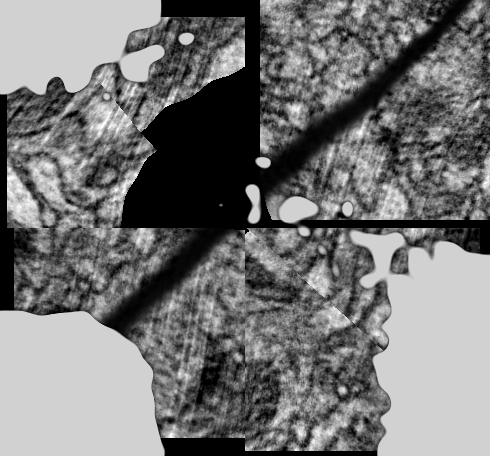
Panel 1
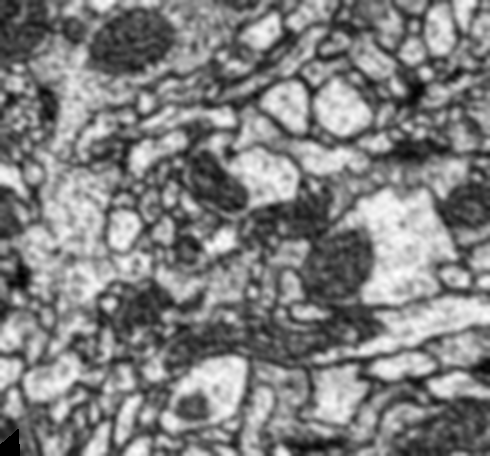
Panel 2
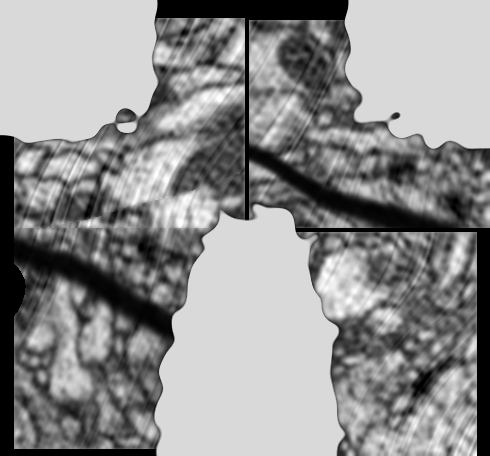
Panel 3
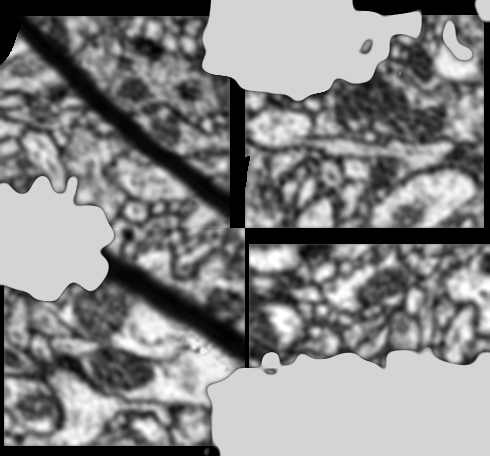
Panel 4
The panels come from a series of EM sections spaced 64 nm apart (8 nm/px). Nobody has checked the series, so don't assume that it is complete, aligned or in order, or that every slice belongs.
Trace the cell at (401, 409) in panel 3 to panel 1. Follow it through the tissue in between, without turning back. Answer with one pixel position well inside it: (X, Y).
(387, 119)

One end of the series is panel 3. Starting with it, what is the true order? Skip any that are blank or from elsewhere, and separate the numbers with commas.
3, 1, 2, 4

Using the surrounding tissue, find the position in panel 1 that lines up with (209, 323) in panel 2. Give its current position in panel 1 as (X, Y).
(474, 120)

